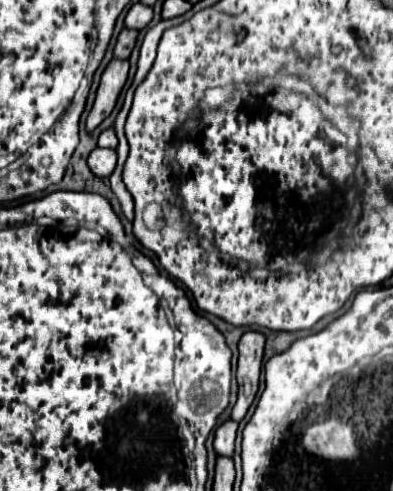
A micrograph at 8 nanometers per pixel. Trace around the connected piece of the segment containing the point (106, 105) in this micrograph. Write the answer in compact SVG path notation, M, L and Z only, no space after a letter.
M112 60L106 70L102 72L102 80L96 92L94 106L86 118L86 130L94 130L104 118L110 116L110 112L116 106L118 94L128 78L128 60Z

